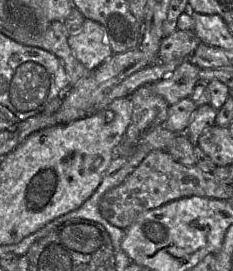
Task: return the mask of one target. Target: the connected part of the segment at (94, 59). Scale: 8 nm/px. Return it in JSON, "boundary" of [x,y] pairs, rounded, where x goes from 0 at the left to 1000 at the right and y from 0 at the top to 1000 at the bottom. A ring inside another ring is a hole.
{"boundary":[[[365,70],[330,118],[292,133],[292,166],[330,221],[386,266],[485,203],[451,107],[382,70]]]}

